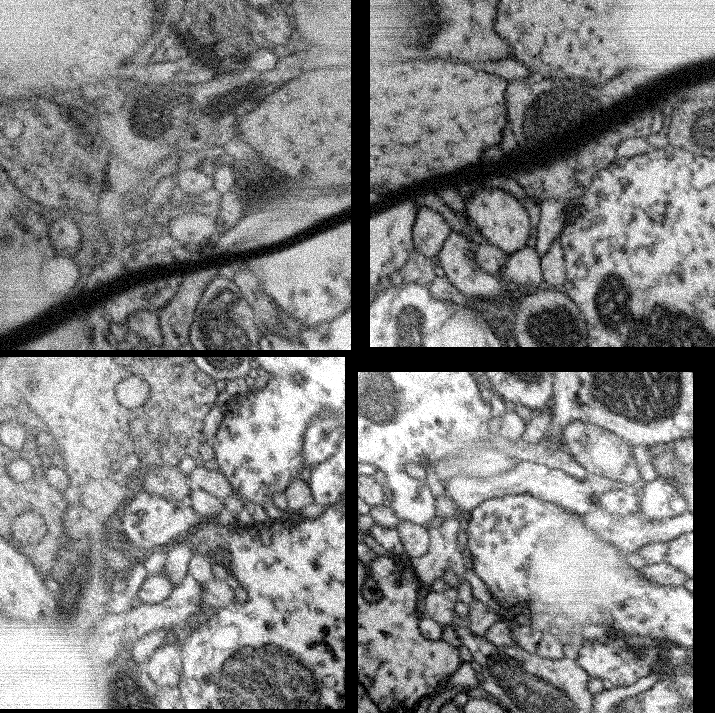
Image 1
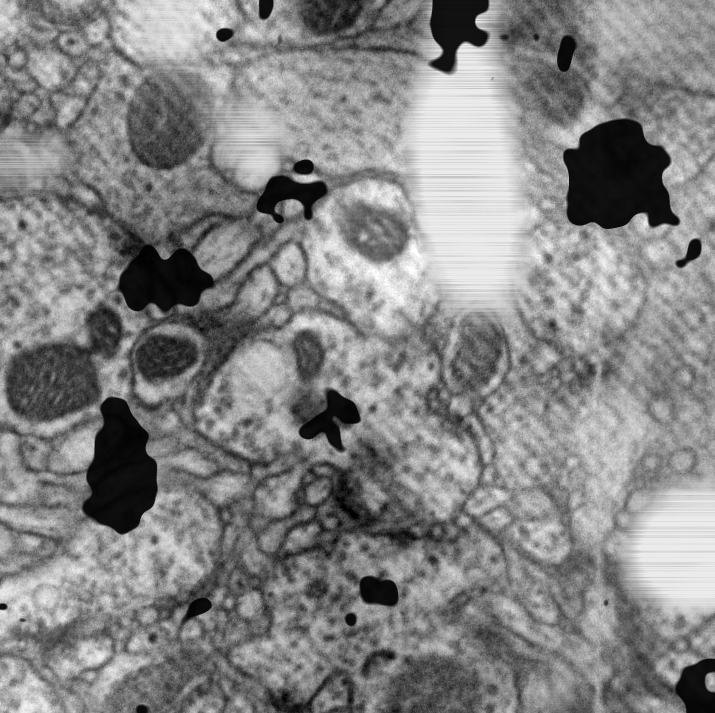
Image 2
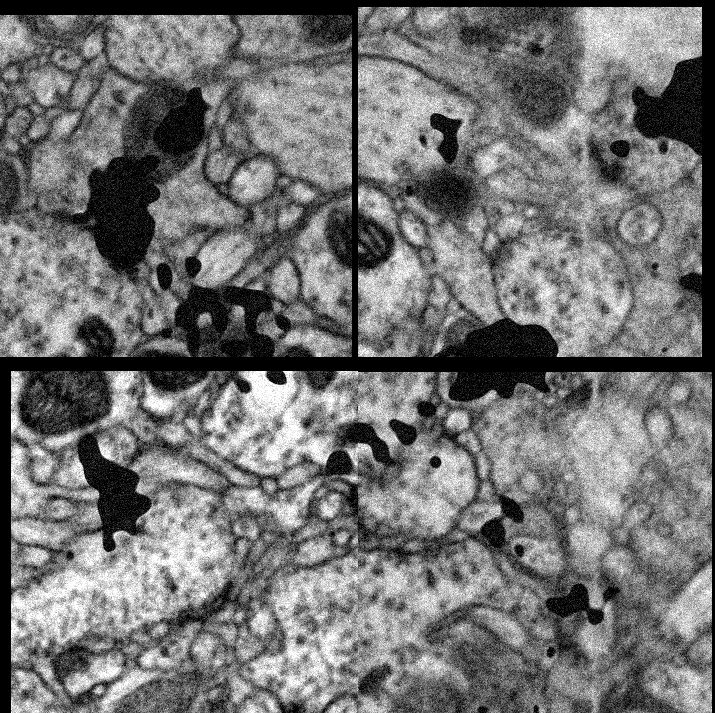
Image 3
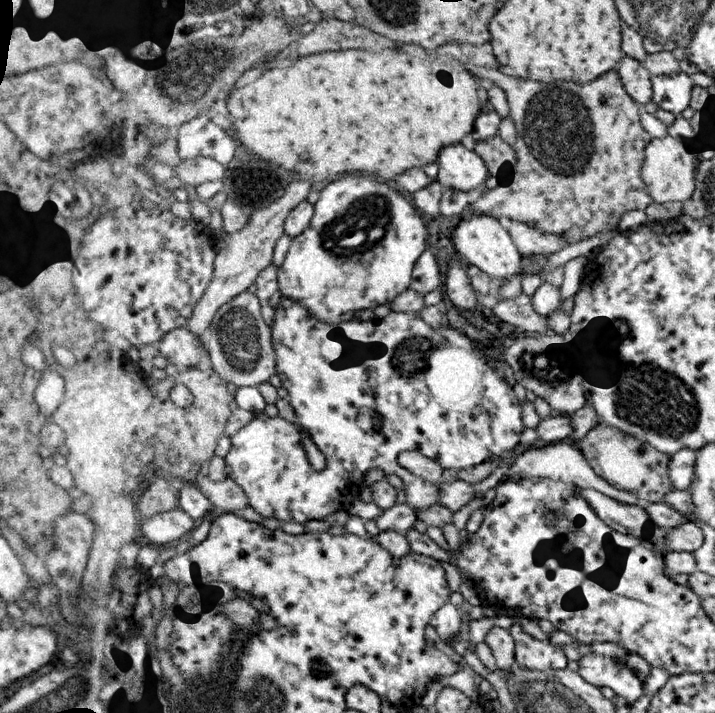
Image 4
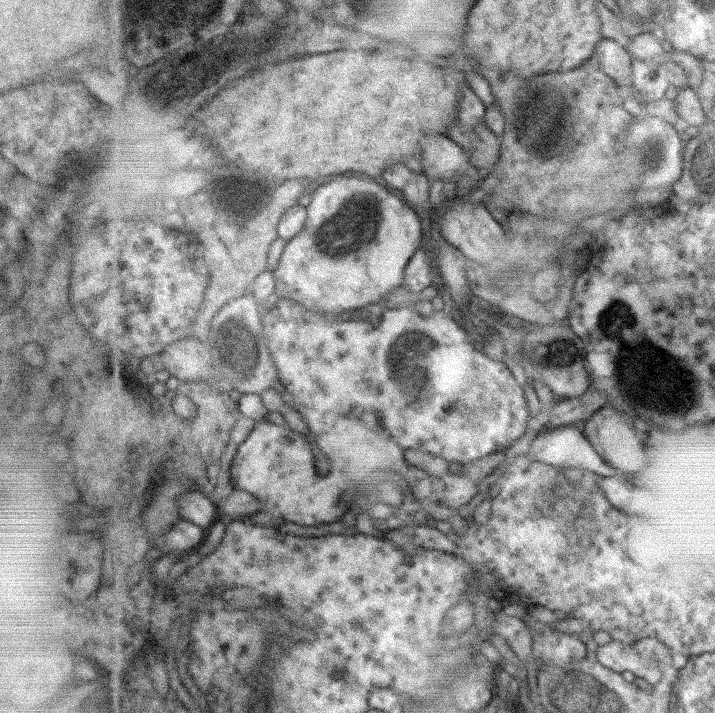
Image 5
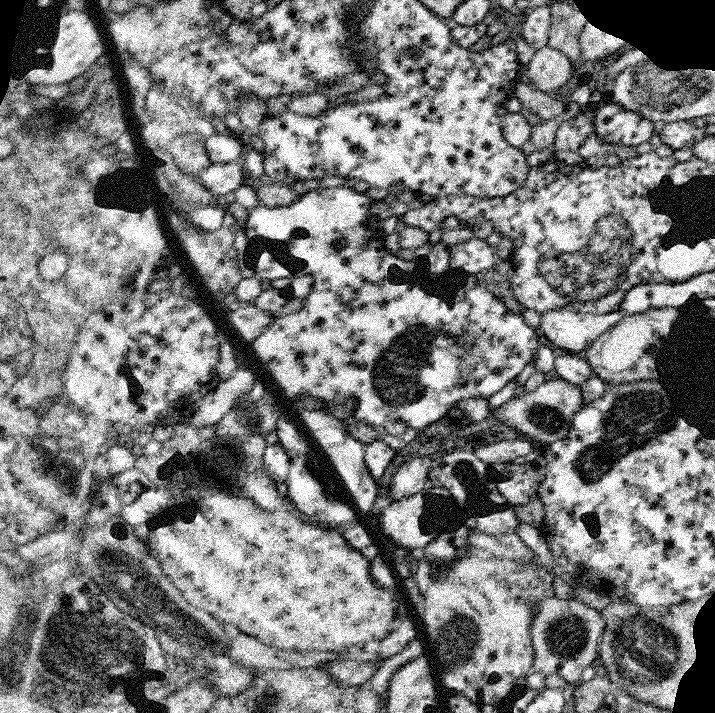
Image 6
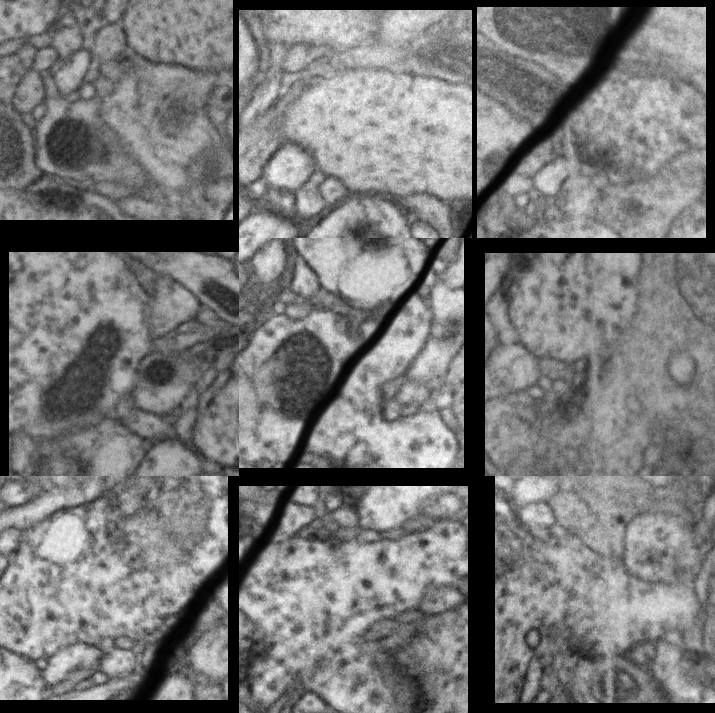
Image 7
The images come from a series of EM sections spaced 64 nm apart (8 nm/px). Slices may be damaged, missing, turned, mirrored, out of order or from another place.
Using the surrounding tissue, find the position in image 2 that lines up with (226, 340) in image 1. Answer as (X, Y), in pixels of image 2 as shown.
(475, 363)

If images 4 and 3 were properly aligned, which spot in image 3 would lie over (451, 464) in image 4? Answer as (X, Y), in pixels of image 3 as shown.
(268, 472)

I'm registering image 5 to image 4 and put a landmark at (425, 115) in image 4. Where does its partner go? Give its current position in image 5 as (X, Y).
(410, 111)

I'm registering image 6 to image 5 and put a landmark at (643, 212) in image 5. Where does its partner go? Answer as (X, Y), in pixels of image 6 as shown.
(581, 579)

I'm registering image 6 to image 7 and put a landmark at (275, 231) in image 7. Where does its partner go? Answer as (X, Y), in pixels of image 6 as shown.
(393, 528)

